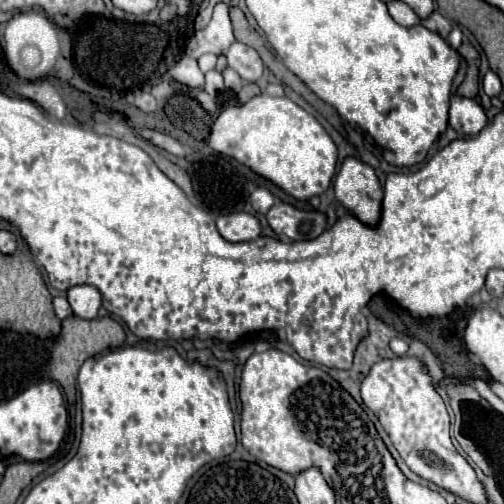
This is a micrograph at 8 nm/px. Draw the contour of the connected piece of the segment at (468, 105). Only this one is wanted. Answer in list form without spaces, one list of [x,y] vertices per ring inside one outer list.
[[[462,96],[450,98],[450,126],[462,136],[476,136],[488,124],[486,112],[472,100]]]

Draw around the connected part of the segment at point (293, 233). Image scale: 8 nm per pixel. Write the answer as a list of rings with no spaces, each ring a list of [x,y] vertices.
[[[288,202],[274,204],[268,214],[268,224],[276,234],[288,240],[312,240],[326,230],[326,214],[320,210],[300,210]]]

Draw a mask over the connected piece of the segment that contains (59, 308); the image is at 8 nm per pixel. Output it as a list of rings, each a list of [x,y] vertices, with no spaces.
[[[58,296],[58,298],[54,298],[54,312],[56,312],[56,316],[60,320],[64,320],[64,318],[68,318],[72,314],[72,308],[70,308],[70,304],[68,304],[66,298]]]

